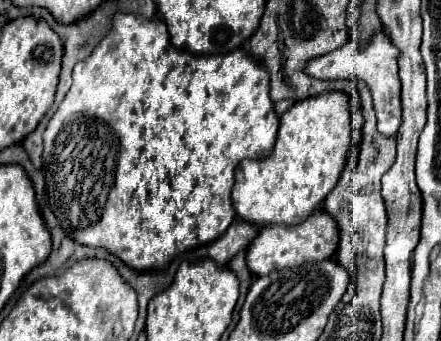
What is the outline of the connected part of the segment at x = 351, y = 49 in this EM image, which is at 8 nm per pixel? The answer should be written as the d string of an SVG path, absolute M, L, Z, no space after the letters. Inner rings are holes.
M376 34L370 38L368 46L362 50L356 42L348 42L336 52L330 52L326 56L314 58L306 64L306 74L320 80L336 80L336 78L358 78L364 80L366 86L372 92L374 98L374 110L378 118L378 132L386 138L392 138L398 134L398 128L402 124L402 98L400 98L400 80L398 80L398 48L390 42L386 34Z

